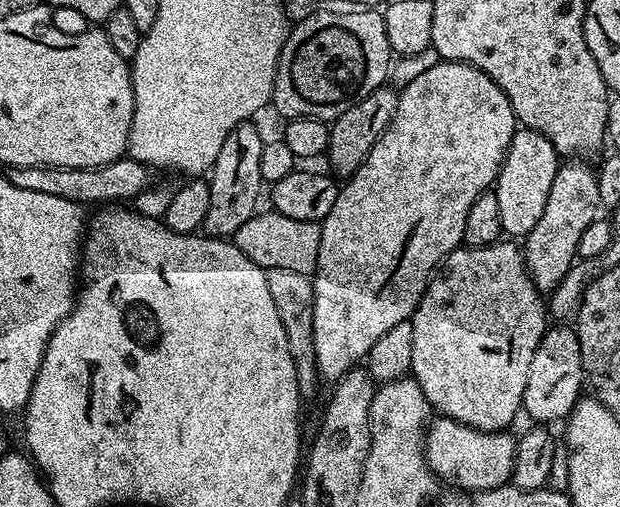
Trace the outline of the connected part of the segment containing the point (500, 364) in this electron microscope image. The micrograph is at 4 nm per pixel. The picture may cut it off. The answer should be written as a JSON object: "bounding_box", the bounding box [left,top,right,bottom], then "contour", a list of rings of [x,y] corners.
{"bounding_box":[410,240,549,431],"contour":[[[500,240],[491,242],[488,246],[460,245],[451,251],[443,259],[438,267],[437,273],[428,281],[427,290],[419,307],[411,315],[410,321],[413,324],[413,364],[411,374],[419,383],[421,392],[425,392],[427,403],[431,405],[432,411],[438,412],[444,418],[452,418],[461,424],[473,427],[474,430],[502,430],[506,431],[507,426],[515,417],[520,417],[523,408],[523,397],[525,396],[525,384],[529,380],[529,364],[533,364],[533,352],[537,352],[537,344],[541,344],[541,336],[549,328],[549,310],[545,305],[544,295],[535,287],[531,274],[527,270],[527,262],[523,259],[523,251],[518,245],[515,246],[511,240]]]}

